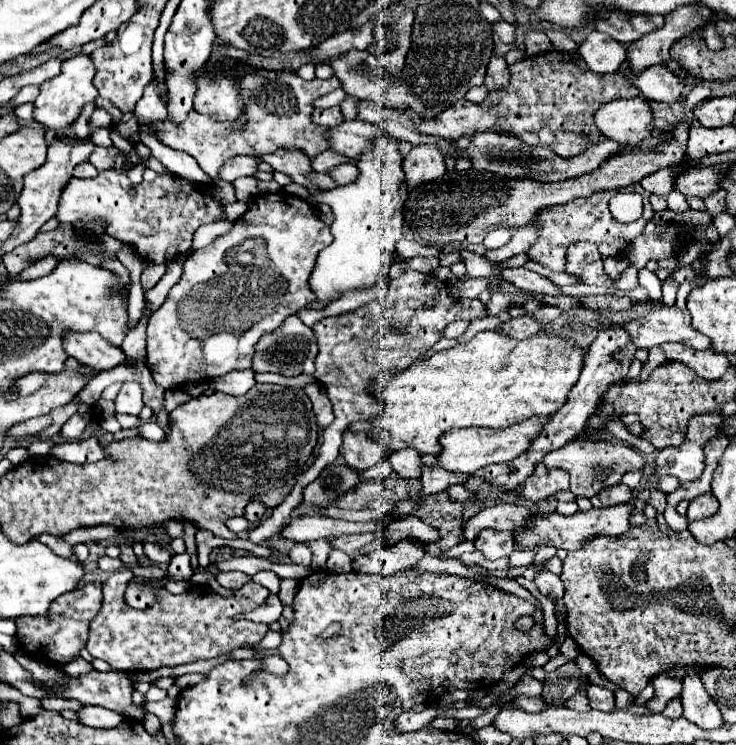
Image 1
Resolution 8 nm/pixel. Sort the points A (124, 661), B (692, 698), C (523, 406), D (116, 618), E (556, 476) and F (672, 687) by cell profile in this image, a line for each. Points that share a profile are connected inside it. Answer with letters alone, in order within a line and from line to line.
A D
B
C
E
F

